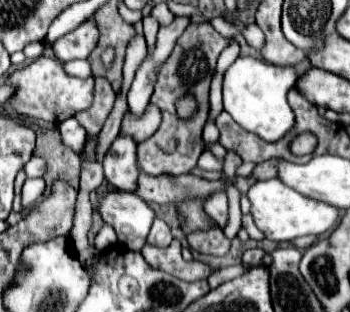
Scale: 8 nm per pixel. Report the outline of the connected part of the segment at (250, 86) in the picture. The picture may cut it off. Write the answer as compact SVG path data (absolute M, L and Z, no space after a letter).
M237 57L223 77L225 111L247 131L257 133L265 141L281 139L295 123L293 109L287 103L287 91L295 85L299 73L291 65L271 65L255 57Z

